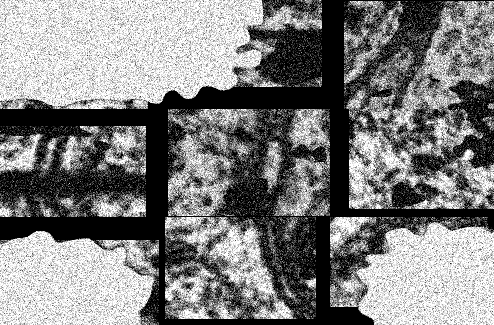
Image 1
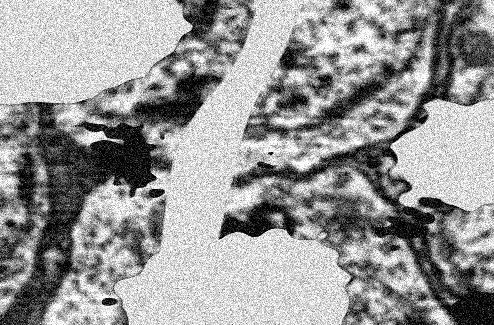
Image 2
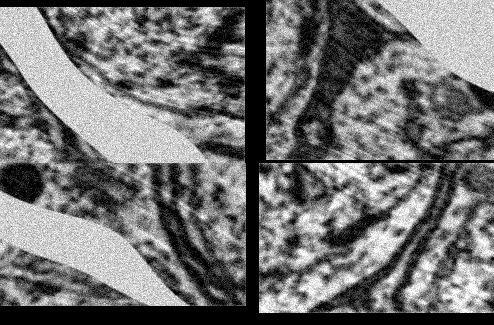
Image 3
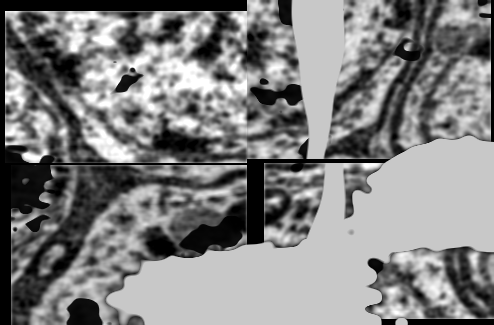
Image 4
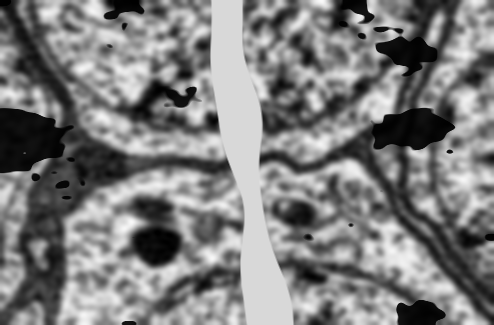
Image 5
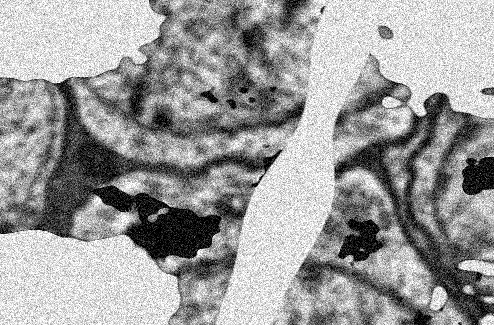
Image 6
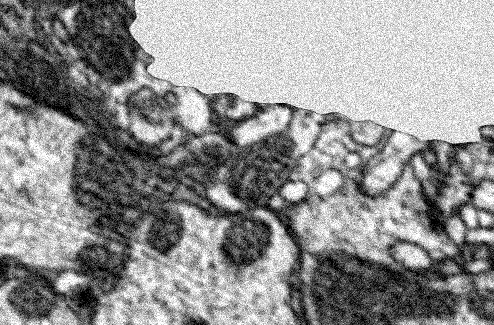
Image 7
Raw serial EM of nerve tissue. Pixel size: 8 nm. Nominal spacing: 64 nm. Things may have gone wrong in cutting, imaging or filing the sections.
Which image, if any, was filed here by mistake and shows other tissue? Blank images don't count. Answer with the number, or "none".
7

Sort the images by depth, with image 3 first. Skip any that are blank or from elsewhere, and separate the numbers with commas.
3, 2, 4, 6, 5, 1

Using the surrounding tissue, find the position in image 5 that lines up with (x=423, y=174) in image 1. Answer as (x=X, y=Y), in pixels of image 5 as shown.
(x=259, y=37)

